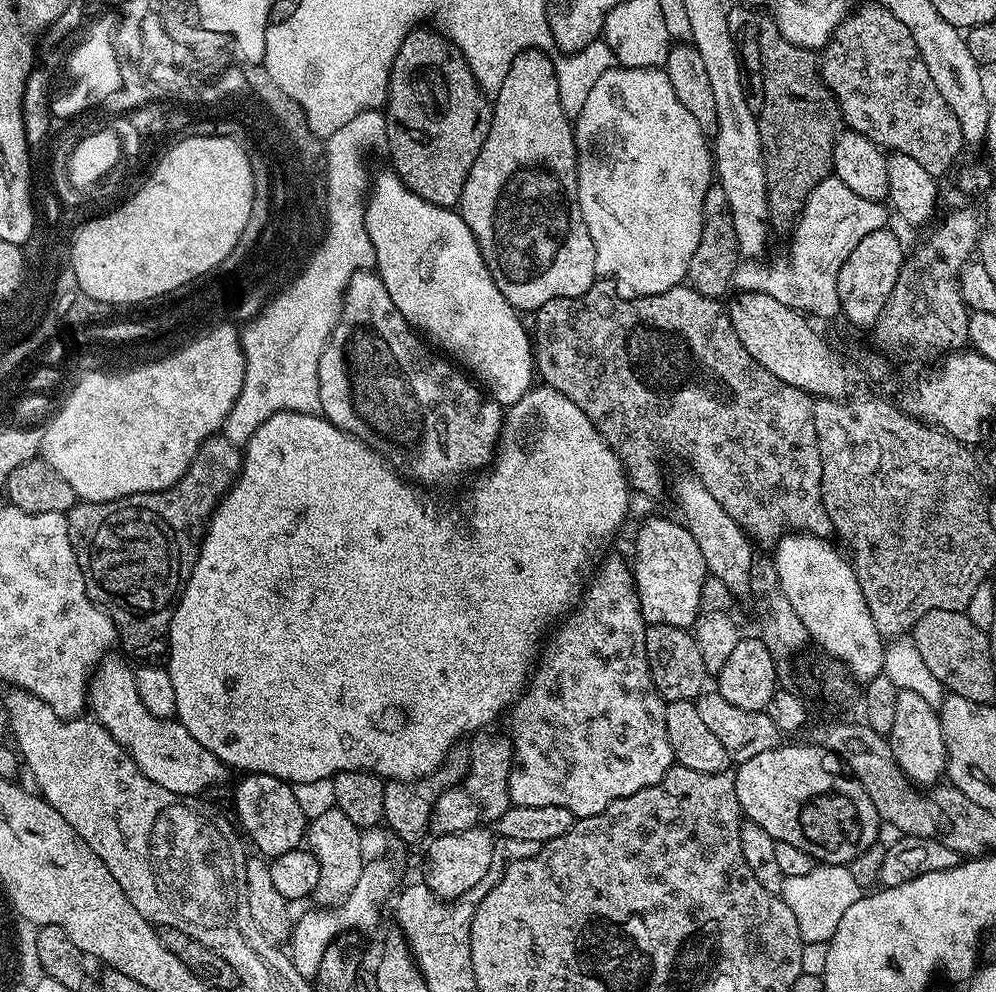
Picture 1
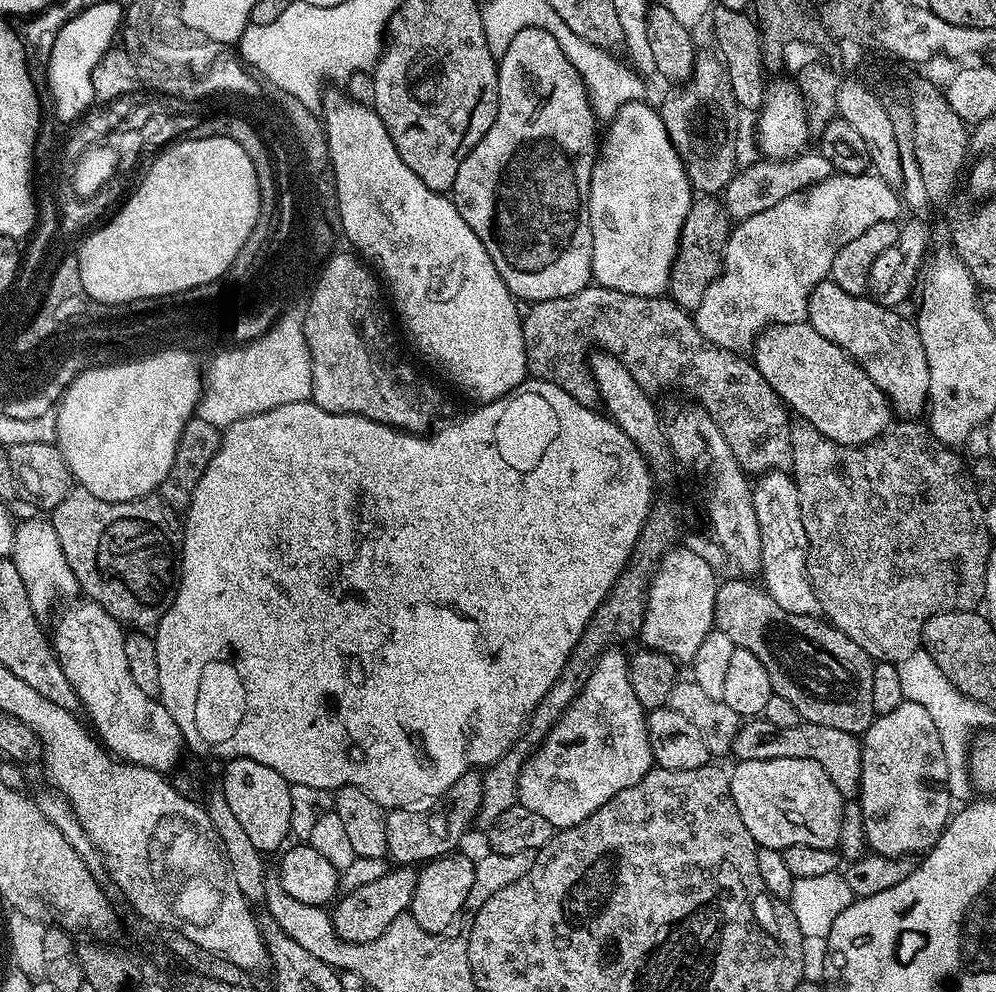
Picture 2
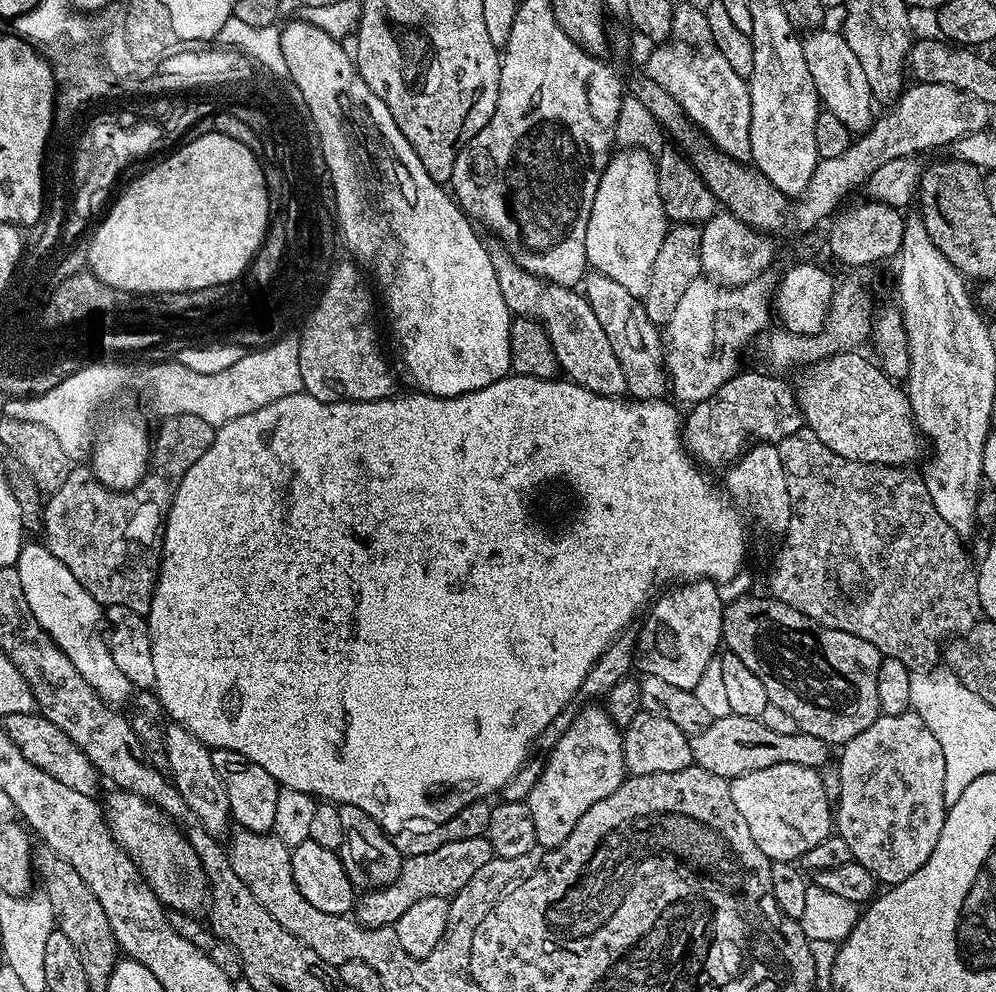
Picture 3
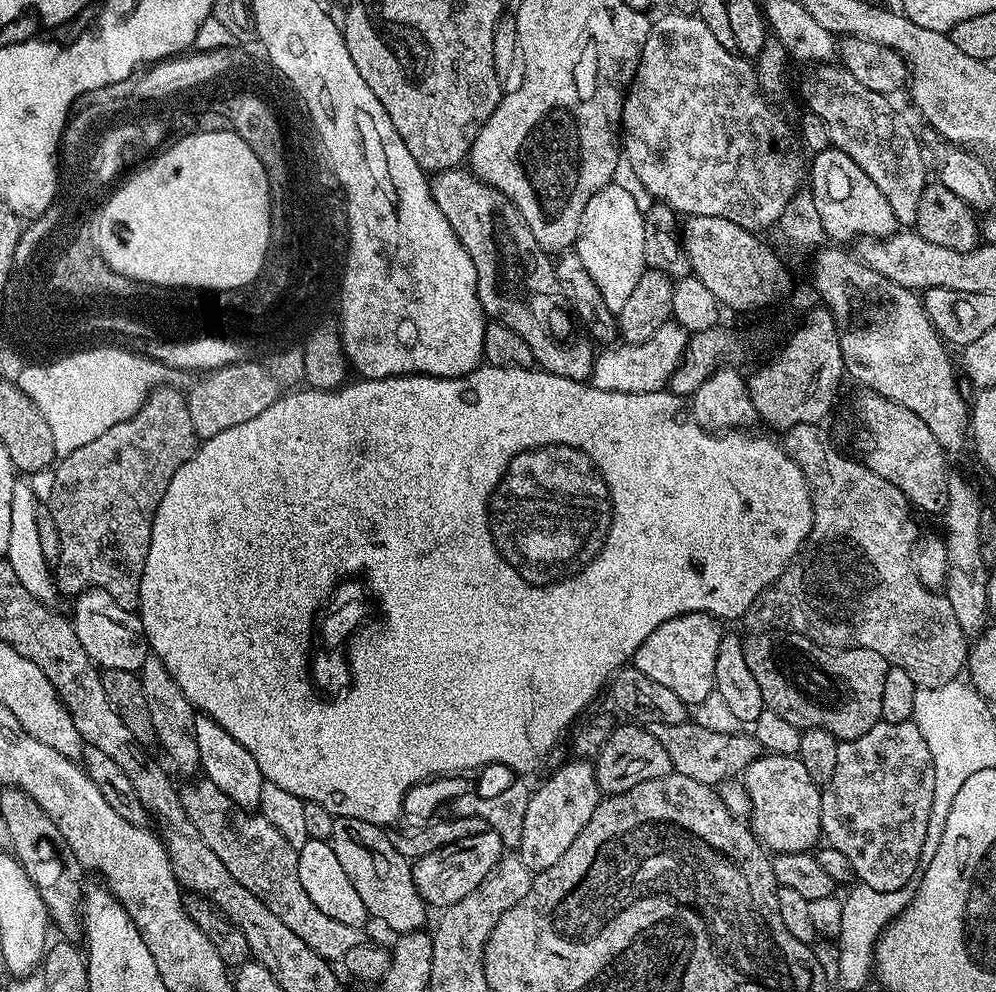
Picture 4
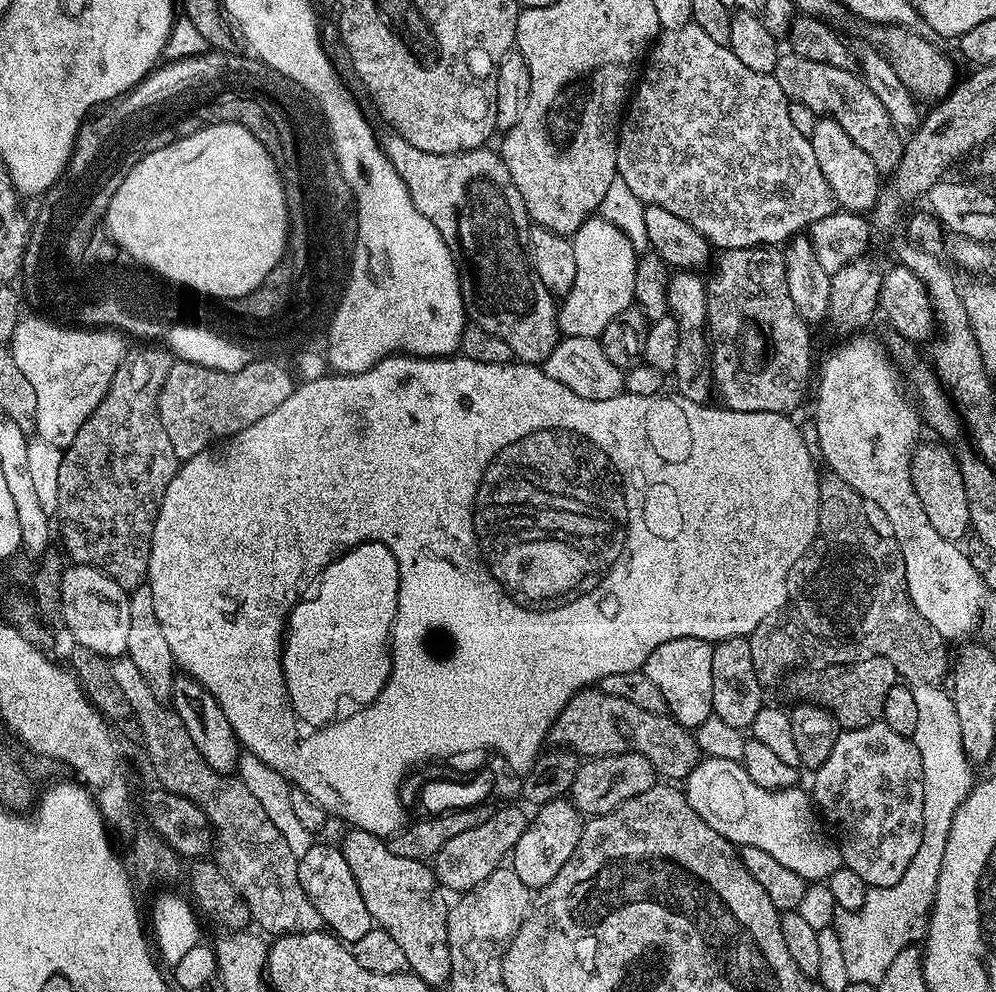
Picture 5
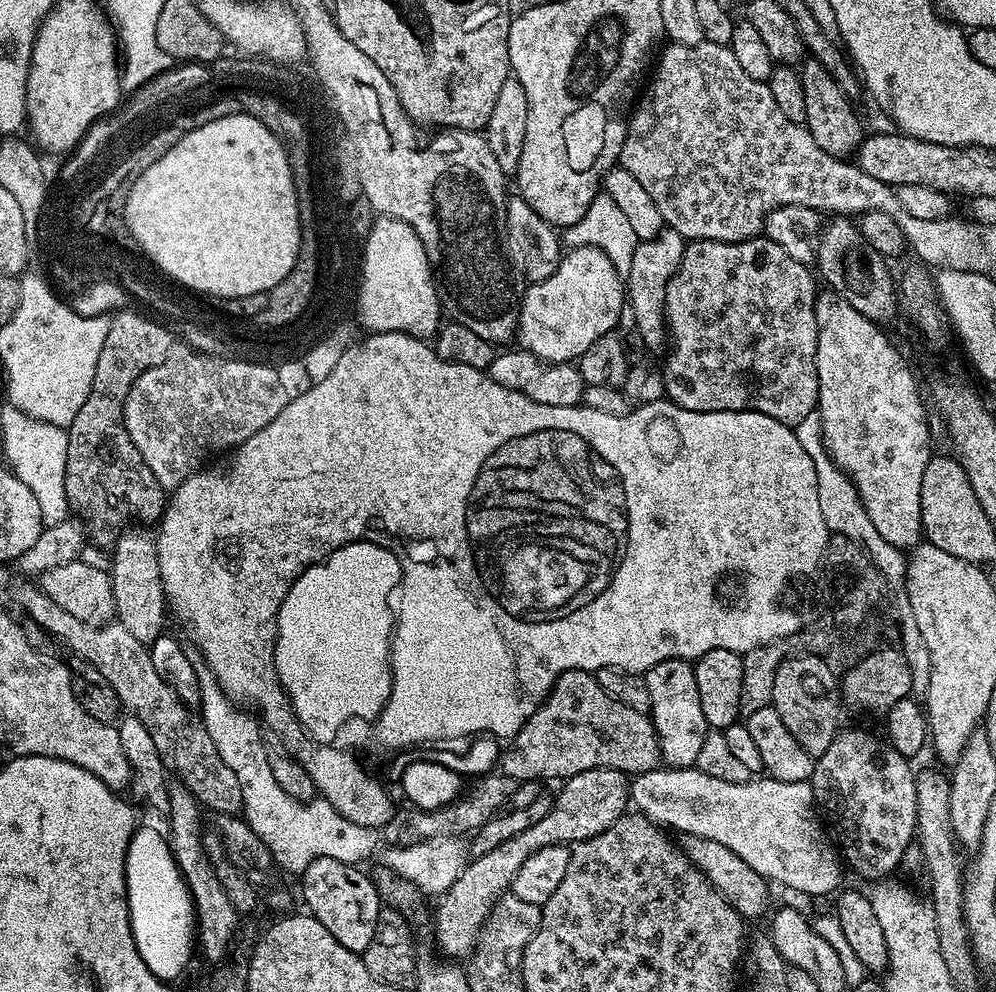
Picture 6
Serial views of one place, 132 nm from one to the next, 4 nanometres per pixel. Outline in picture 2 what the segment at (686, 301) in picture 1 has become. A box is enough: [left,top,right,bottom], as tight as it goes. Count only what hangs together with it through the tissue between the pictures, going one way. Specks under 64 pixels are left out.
[522,286,792,474]

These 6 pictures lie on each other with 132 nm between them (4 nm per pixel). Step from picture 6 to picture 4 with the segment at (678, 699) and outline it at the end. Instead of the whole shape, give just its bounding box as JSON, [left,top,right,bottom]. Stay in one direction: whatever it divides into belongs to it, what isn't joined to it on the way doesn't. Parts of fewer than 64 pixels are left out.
[634,612,722,706]

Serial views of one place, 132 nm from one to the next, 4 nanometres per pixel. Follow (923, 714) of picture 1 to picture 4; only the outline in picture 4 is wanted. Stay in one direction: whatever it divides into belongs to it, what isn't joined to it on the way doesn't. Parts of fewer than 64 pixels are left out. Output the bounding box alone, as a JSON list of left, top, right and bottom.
[820,722,934,888]

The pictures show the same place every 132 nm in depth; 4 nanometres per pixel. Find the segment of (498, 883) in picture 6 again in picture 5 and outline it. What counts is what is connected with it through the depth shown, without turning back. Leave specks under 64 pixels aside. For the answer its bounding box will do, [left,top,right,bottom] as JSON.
[570,751,658,818]

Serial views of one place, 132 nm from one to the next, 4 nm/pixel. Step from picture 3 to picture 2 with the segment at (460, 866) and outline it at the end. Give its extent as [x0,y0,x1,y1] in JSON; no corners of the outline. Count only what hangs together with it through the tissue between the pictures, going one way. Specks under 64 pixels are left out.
[331,866,417,944]

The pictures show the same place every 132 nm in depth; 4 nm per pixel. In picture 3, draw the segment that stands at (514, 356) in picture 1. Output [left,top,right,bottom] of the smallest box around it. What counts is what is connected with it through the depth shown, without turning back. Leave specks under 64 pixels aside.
[280,18,514,396]

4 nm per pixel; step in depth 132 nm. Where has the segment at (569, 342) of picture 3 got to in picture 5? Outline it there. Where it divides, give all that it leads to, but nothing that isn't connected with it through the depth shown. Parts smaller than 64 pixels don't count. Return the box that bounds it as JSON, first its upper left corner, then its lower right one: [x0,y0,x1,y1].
[388,136,562,366]

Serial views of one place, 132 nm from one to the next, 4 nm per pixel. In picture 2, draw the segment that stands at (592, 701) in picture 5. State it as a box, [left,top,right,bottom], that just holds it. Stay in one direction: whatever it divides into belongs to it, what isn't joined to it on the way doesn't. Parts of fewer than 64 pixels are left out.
[731,718,861,801]

